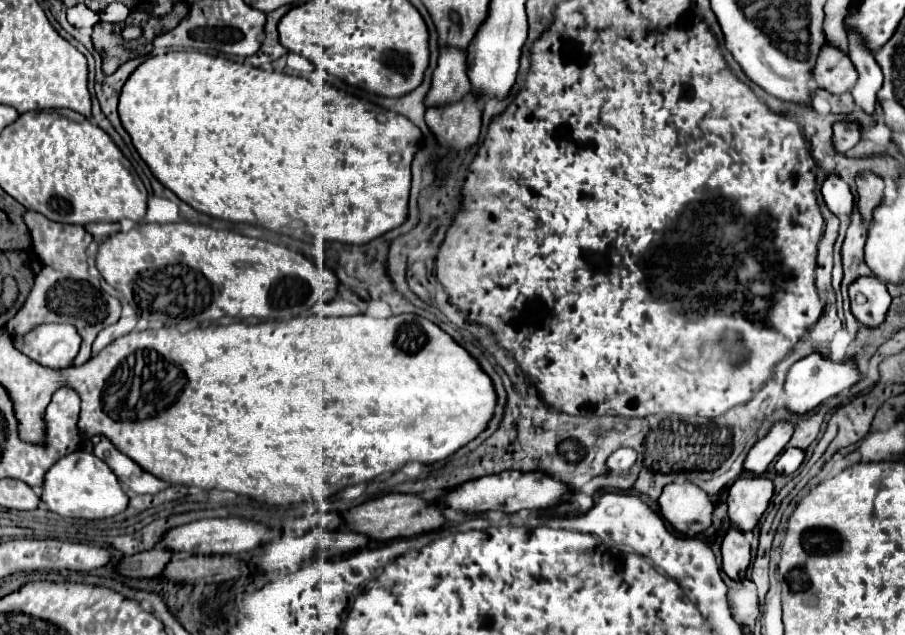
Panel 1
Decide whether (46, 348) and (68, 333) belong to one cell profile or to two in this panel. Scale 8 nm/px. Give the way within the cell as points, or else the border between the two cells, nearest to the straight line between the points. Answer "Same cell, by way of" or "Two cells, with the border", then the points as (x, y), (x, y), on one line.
Same cell, by way of (48, 341)

